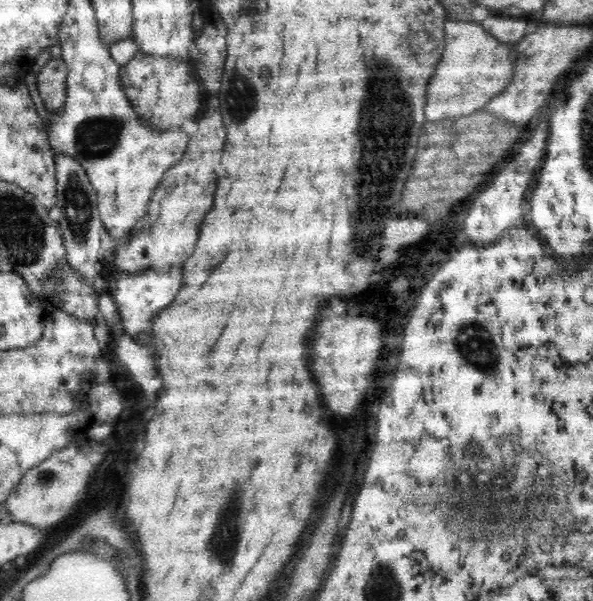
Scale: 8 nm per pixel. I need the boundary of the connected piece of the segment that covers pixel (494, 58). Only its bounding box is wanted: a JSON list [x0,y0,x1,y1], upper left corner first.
[425,22,513,122]

